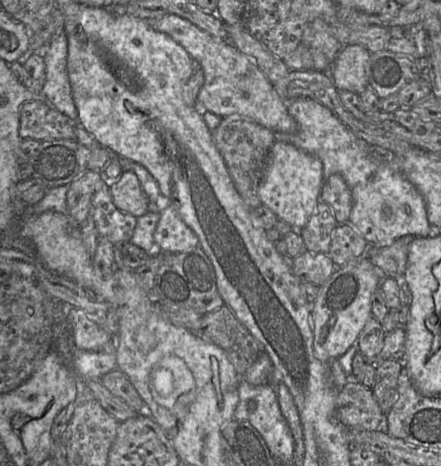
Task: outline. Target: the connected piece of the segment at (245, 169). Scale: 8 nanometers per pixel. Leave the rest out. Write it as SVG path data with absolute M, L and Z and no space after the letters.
M228 117L222 119L218 127L212 130L211 133L232 182L245 204L251 209L262 205L258 197L258 186L268 153L276 141L274 132L241 117Z

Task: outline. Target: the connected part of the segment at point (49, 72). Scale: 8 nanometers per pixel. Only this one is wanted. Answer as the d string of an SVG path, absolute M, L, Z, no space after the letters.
M64 32L53 39L43 56L46 78L41 94L57 111L78 123L67 72L67 55L68 41Z

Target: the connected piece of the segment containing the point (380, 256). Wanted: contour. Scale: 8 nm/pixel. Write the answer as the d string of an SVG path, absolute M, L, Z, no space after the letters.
M407 235L386 247L369 245L366 255L373 263L375 273L381 281L387 277L393 277L397 282L405 281L403 275L407 265L409 247L414 238L415 236Z

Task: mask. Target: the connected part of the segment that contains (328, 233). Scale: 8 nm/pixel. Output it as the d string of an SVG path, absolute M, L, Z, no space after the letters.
M319 200L307 224L299 230L307 250L328 254L332 234L338 225L332 208Z

